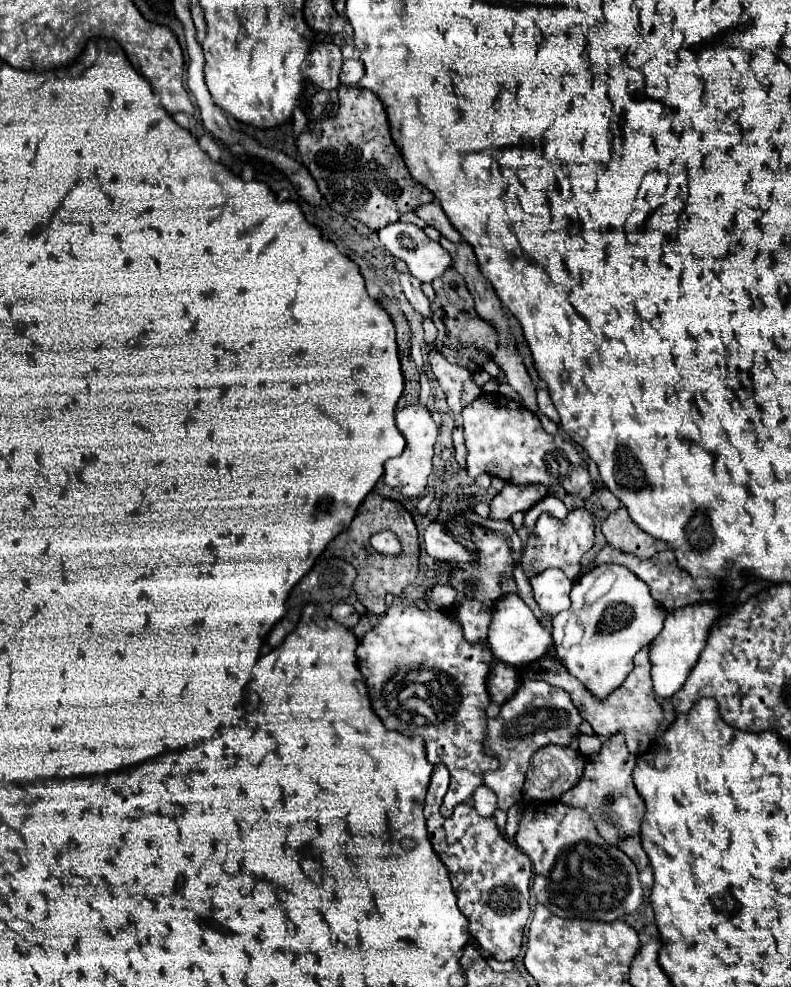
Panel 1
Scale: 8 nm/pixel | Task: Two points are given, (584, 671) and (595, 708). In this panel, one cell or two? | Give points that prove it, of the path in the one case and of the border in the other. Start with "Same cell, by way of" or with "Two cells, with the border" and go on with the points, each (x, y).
Two cells, with the border (554, 648), (557, 659), (595, 697), (607, 698), (607, 695), (610, 695), (617, 687), (620, 687), (627, 677)

